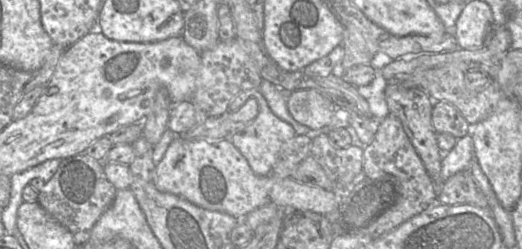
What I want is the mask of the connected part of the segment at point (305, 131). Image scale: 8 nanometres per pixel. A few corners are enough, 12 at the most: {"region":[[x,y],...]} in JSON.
{"region":[[265,79],[258,90],[272,112],[294,128],[296,135],[313,138],[317,133],[298,123],[287,108],[291,91]]}

